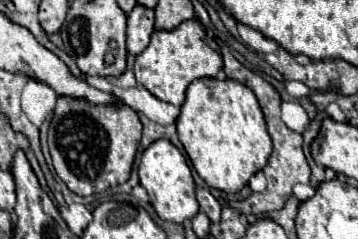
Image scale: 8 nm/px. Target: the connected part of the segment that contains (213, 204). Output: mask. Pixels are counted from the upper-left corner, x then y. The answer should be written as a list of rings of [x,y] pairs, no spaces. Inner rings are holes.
[[[196,188],[196,196],[198,196],[200,210],[202,210],[212,222],[218,222],[218,220],[220,220],[220,202],[210,194],[210,190],[208,190],[208,188]]]

